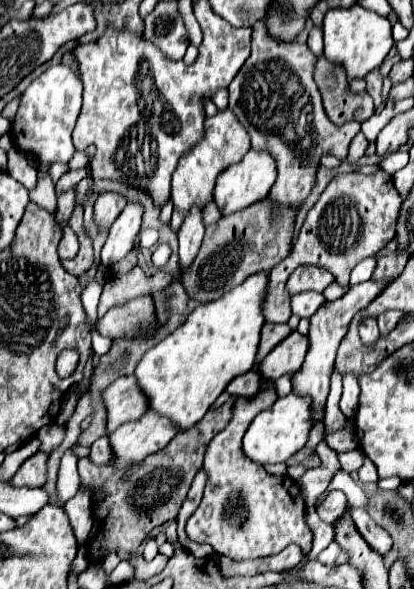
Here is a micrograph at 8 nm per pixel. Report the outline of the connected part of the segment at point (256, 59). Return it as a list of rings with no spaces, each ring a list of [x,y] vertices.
[[[265,20],[253,26],[251,56],[245,60],[233,82],[229,84],[229,108],[251,136],[255,150],[267,150],[277,160],[277,180],[271,188],[271,198],[281,204],[299,204],[309,196],[317,166],[323,154],[347,158],[353,136],[361,130],[359,122],[347,122],[345,126],[329,126],[329,118],[321,106],[319,90],[313,82],[313,68],[317,56],[303,42],[279,42],[275,40]]]

